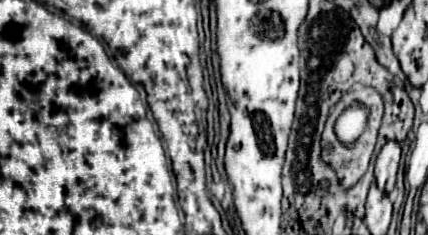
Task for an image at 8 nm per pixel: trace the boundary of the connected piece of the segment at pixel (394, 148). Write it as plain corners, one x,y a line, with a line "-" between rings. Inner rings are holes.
395,139
387,141
381,149
381,153
377,155
375,179
377,179
379,189
383,189
385,193
391,193
391,189
395,187
395,175
397,175
399,159
401,159
401,145

